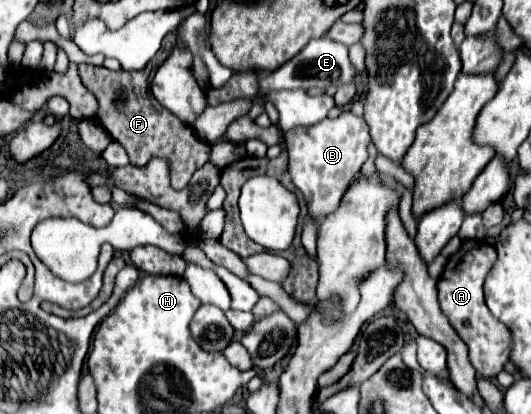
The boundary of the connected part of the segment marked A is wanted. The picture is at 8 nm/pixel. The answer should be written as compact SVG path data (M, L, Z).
M466 240L460 250L448 258L448 264L438 280L438 302L442 312L448 316L452 328L466 342L472 358L472 366L476 368L478 378L494 378L502 366L508 362L512 336L508 328L498 322L488 306L484 304L482 284L496 262L496 248L482 240Z

